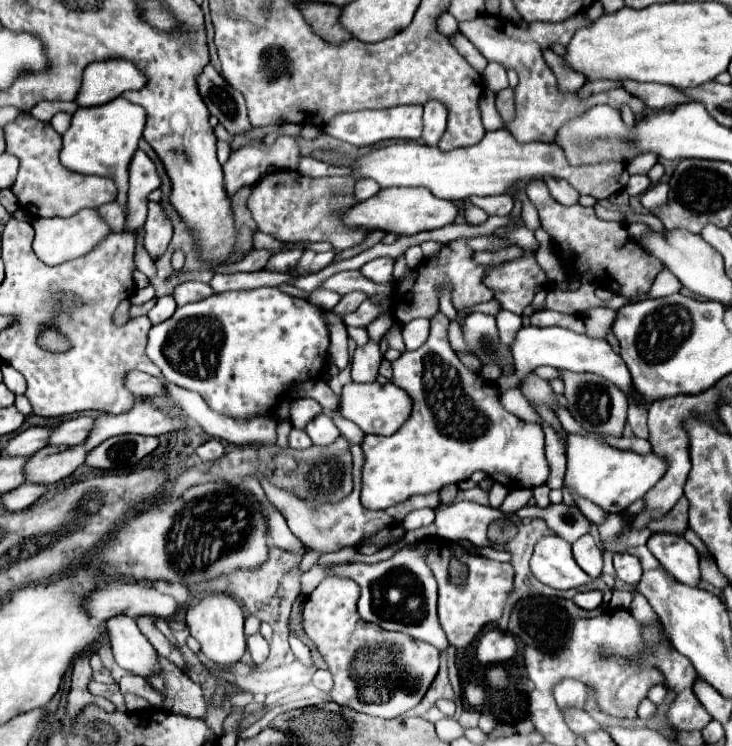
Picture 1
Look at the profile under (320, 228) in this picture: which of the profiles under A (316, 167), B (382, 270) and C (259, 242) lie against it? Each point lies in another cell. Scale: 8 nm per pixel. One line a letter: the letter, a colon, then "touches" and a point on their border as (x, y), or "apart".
A: touches (321, 176)
B: apart
C: touches (274, 237)

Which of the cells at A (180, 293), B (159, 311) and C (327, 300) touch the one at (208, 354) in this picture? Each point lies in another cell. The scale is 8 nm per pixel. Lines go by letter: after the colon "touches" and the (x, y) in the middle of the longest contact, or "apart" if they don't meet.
A: touches (196, 301)
B: touches (167, 318)
C: touches (317, 305)

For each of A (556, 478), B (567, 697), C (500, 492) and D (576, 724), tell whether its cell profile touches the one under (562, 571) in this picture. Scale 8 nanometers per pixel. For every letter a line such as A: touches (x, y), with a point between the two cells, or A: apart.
A: apart
B: apart
C: apart
D: apart

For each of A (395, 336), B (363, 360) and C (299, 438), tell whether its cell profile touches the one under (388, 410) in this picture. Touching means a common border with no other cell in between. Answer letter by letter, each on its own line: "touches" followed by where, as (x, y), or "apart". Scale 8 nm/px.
A: apart
B: touches (363, 382)
C: apart

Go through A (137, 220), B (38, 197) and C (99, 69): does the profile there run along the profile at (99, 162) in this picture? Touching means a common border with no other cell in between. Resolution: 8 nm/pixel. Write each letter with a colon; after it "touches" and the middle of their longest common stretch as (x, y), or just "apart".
A: touches (128, 183)
B: touches (82, 173)
C: touches (101, 104)

